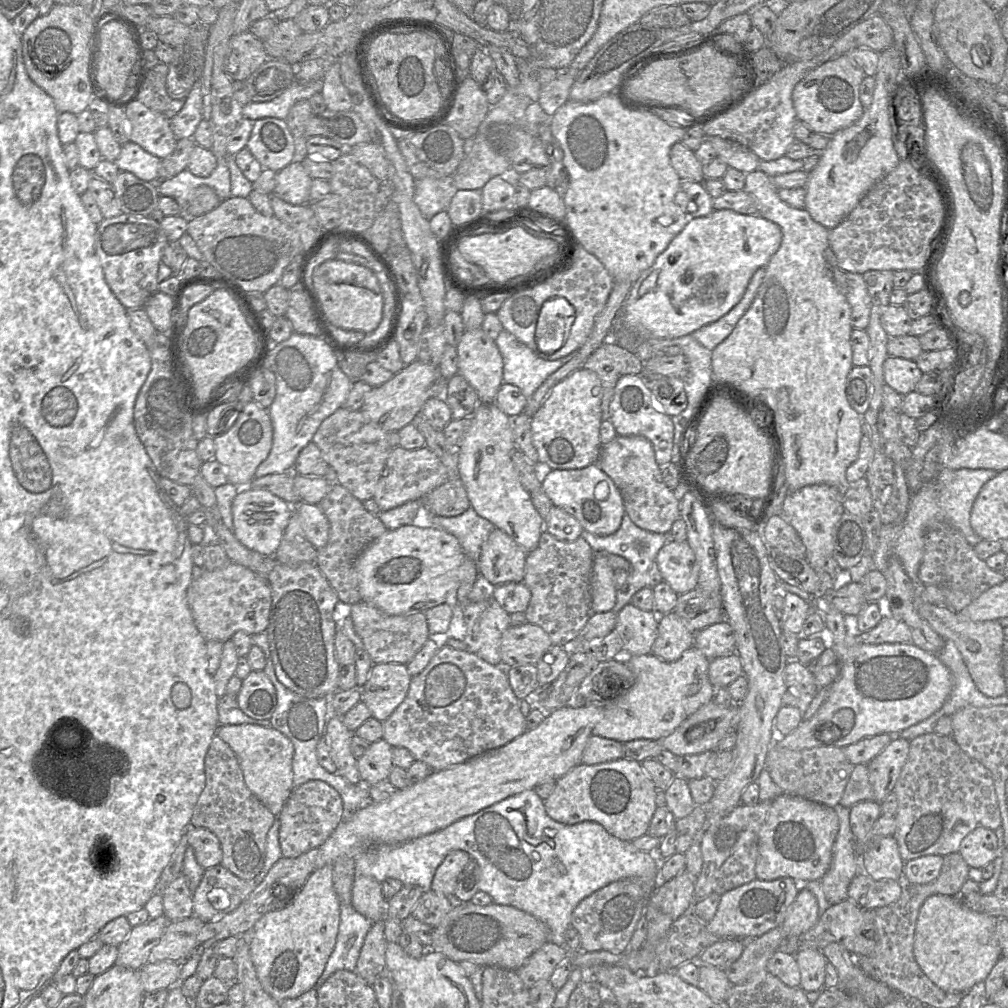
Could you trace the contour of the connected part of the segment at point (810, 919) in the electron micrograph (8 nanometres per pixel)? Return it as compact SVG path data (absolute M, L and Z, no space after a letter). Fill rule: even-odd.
M801 887L781 924L784 938L806 932L817 923L819 917L815 895L807 888Z

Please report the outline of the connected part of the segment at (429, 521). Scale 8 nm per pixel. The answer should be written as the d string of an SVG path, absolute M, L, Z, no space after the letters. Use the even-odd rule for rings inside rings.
M472 506L458 516L431 516L429 514L416 517L412 522L415 526L435 526L457 537L466 556L471 558L478 567L478 561L483 544L495 525L489 520L479 516Z

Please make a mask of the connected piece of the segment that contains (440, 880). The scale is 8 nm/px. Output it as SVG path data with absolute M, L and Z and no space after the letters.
M464 850L450 851L436 870L431 890L444 896L454 894L458 877L470 859L471 856Z

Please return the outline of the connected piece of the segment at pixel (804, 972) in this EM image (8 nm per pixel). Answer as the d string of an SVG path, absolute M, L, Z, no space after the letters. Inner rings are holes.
M808 948L795 954L800 971L800 988L805 992L824 987L827 959L821 950Z

